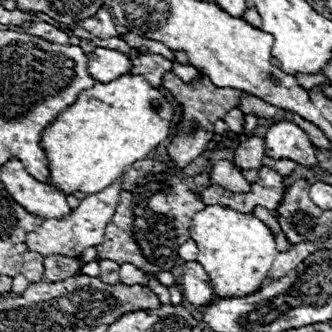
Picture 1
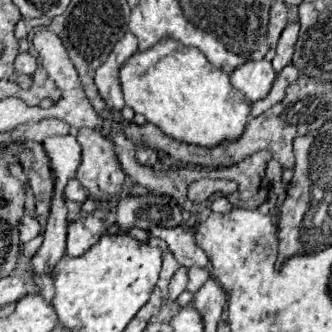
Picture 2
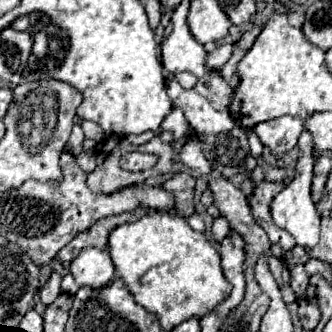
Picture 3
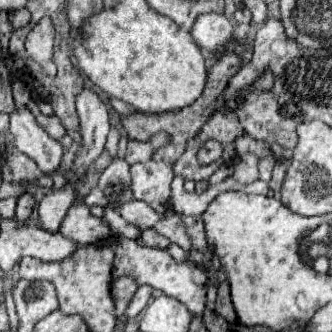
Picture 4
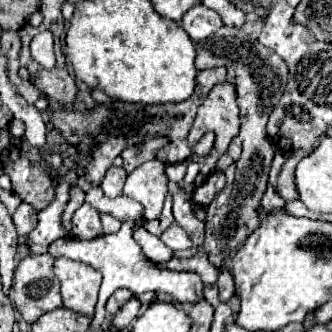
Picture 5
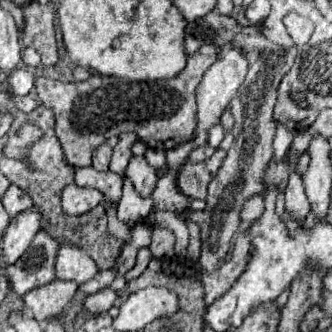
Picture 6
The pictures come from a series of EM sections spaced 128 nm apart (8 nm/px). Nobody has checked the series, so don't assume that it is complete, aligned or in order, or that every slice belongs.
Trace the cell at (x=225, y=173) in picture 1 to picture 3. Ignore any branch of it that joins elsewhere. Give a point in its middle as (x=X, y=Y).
(x=213, y=59)

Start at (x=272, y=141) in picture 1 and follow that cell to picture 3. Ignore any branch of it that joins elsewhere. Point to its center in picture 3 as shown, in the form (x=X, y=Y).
(x=180, y=52)

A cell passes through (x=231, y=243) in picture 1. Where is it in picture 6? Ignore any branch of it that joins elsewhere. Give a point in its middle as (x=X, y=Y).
(x=72, y=264)

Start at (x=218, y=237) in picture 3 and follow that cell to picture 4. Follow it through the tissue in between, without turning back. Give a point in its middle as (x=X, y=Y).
(x=112, y=143)

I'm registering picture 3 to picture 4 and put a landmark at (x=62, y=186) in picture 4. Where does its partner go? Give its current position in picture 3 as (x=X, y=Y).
(x=284, y=172)

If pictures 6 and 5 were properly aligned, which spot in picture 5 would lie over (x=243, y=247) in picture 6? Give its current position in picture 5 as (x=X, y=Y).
(x=253, y=262)

